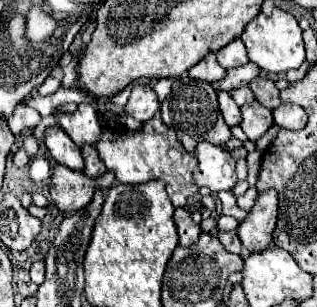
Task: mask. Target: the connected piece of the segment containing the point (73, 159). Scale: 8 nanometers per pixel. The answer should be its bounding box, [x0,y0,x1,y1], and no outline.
[44,126,84,172]

